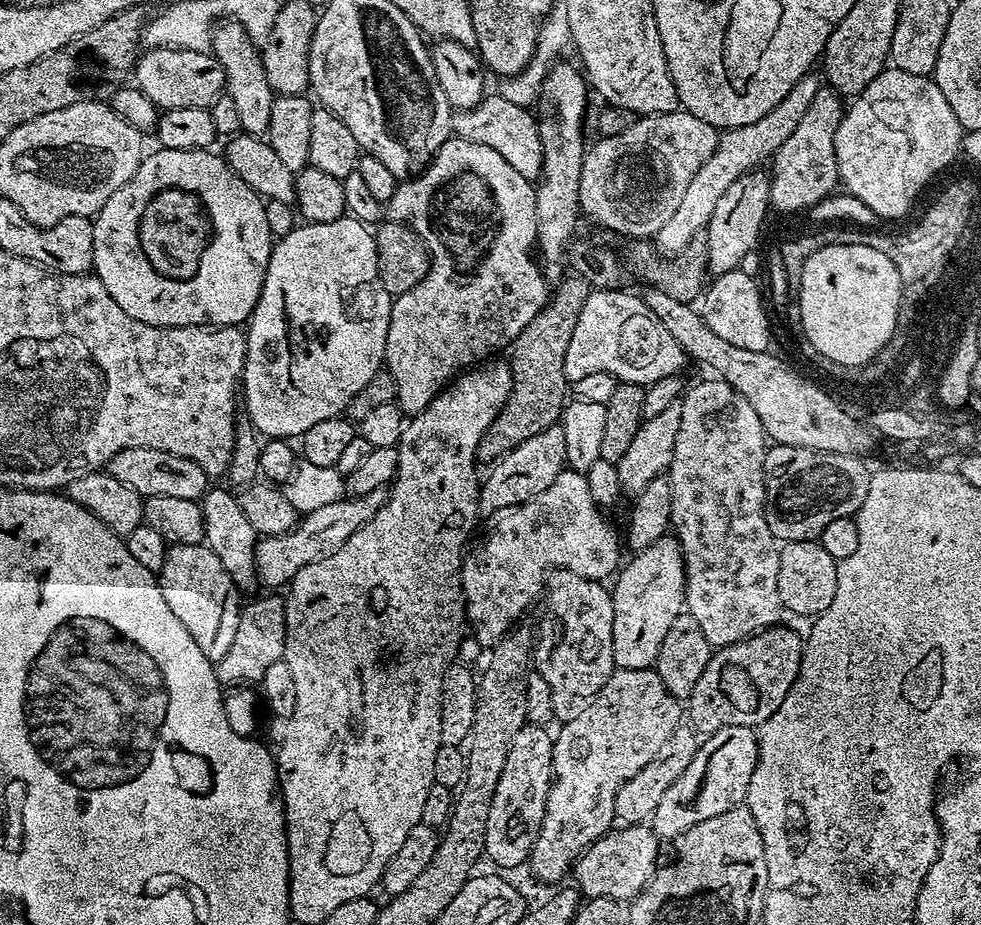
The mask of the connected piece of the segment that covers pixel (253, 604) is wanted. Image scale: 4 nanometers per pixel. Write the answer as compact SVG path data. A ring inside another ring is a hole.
M264 594L261 600L252 600L243 605L238 618L238 630L234 633L234 643L221 660L215 661L216 677L224 686L256 686L266 674L266 669L284 658L286 638L285 601L279 595Z

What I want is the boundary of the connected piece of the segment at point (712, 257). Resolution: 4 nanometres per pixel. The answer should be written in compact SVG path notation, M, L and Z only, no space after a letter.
M763 171L747 172L738 182L733 182L726 189L726 194L718 198L714 206L714 214L710 214L710 222L706 229L706 255L708 258L707 271L713 277L727 272L737 271L740 264L756 248L760 240L760 231L764 228L764 219L770 213L768 186L770 183Z

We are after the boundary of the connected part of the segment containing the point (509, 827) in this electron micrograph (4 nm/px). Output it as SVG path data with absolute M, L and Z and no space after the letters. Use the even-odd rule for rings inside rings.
M525 724L508 743L506 760L498 786L494 786L494 798L490 802L490 814L486 818L483 855L496 863L497 869L527 864L532 855L532 844L544 817L544 803L548 797L548 785L552 774L553 733L543 724Z

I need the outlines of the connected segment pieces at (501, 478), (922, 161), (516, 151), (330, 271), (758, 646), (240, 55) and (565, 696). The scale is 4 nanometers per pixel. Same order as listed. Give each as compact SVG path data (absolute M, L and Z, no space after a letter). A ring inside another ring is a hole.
M557 422L501 456L490 468L492 469L490 474L485 475L481 481L479 492L481 515L489 516L502 509L525 504L530 498L537 497L565 469L567 463L565 454L566 436Z
M895 66L885 67L874 82L866 86L860 95L847 105L838 134L834 134L834 154L840 171L839 183L843 191L859 200L873 217L883 213L895 215L903 212L909 202L921 195L919 192L931 182L955 156L962 152L962 129L950 102L946 102L942 90L938 90L932 76L906 74Z
M488 94L478 102L478 106L465 108L453 115L452 131L459 139L490 146L490 150L502 154L502 158L522 174L522 178L536 182L544 170L544 147L540 141L537 117L532 117L532 114L527 108L514 106L514 102L502 94Z
M344 215L341 220L326 222L325 224L301 223L293 228L290 234L279 237L272 249L272 257L266 270L264 285L256 308L246 324L246 343L248 349L244 355L244 375L242 377L242 404L248 407L247 419L251 420L253 428L264 438L299 438L310 426L322 422L325 418L334 418L347 409L350 398L374 378L374 374L381 371L384 364L386 350L386 334L390 326L393 297L382 286L378 274L376 261L375 235L361 221L351 215Z
M784 627L763 628L745 640L713 651L702 678L686 697L686 720L697 733L711 734L722 726L759 726L778 710L798 676L804 653L801 633L799 636L794 629Z
M228 18L213 27L210 51L224 71L226 94L234 98L238 118L242 122L241 133L246 136L263 137L270 126L274 93L270 90L270 82L266 82L266 70L262 66L257 41L245 34L243 26L237 20Z
M557 568L546 577L542 601L560 637L557 640L537 639L530 660L535 672L542 674L550 685L557 721L573 720L598 695L602 686L606 686L616 668L612 649L614 606L611 591L604 587L601 581L582 578L565 568Z

